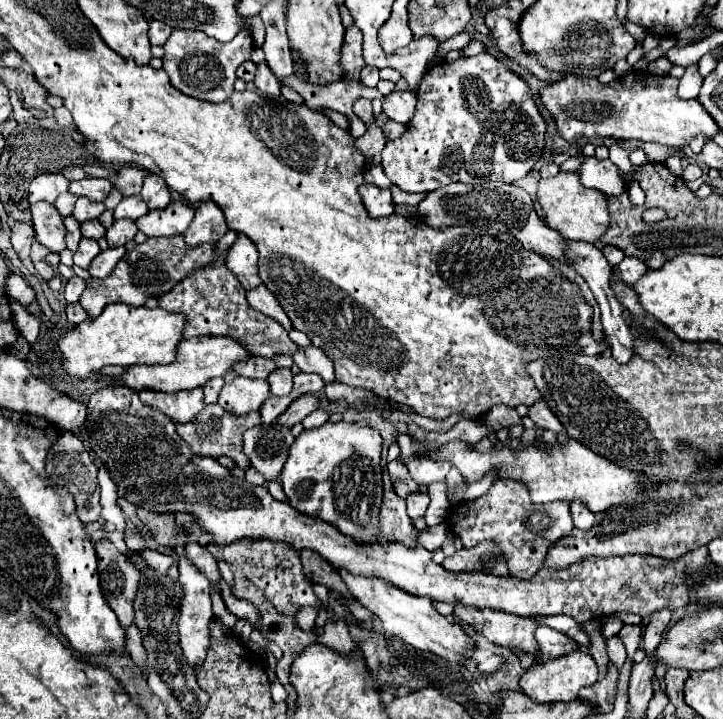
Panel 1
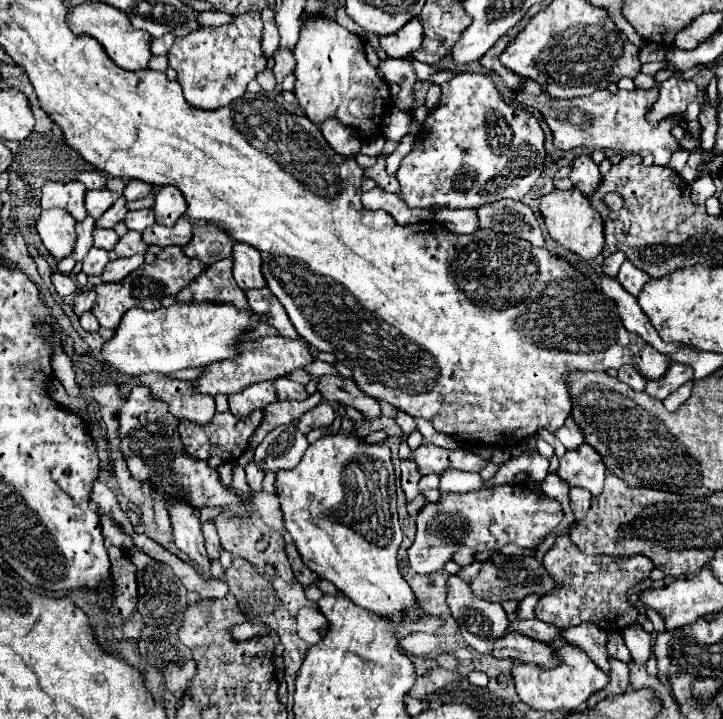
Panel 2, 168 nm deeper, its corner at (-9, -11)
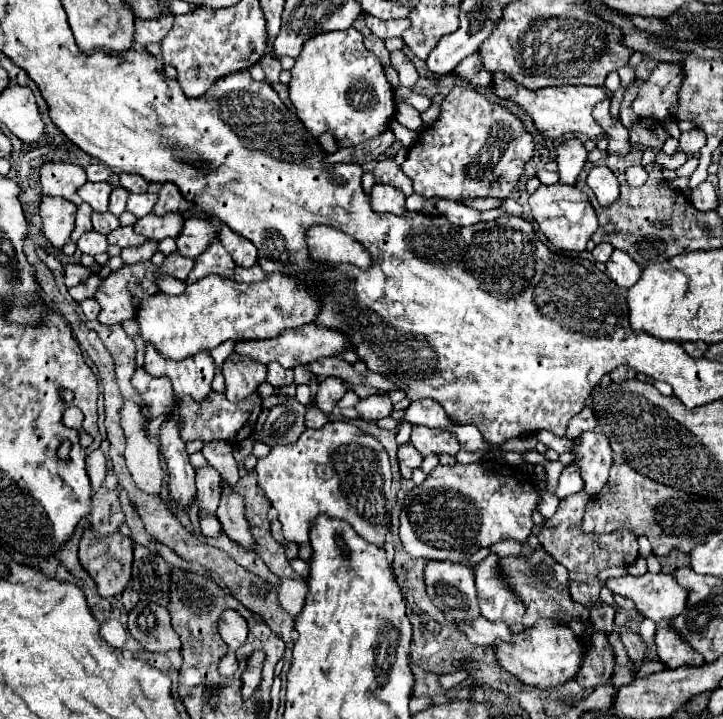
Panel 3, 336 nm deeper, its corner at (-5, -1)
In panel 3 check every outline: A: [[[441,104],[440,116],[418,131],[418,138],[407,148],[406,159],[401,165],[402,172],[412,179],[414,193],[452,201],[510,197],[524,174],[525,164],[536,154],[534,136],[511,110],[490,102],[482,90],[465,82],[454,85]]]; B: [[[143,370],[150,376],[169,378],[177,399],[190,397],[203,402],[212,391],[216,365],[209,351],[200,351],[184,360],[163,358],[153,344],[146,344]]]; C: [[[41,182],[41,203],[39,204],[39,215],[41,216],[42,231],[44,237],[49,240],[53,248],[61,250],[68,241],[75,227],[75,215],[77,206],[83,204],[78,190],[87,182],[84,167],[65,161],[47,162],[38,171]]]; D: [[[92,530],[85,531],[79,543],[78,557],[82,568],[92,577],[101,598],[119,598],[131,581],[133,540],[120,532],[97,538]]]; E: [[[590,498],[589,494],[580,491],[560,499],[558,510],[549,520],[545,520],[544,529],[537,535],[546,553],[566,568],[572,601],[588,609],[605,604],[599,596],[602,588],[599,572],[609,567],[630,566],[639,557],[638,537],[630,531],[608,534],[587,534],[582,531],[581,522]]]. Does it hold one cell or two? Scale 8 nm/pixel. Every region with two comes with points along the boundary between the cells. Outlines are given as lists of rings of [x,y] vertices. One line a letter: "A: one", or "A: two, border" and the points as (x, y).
A: one
B: one
C: two, border (43, 196), (64, 197), (76, 207)
D: one
E: one

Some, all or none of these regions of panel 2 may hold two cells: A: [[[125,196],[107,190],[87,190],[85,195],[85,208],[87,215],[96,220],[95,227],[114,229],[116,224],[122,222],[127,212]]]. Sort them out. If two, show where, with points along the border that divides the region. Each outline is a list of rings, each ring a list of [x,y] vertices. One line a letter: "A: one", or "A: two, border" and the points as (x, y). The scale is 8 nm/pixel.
A: two, border (119, 195), (109, 208), (96, 220)

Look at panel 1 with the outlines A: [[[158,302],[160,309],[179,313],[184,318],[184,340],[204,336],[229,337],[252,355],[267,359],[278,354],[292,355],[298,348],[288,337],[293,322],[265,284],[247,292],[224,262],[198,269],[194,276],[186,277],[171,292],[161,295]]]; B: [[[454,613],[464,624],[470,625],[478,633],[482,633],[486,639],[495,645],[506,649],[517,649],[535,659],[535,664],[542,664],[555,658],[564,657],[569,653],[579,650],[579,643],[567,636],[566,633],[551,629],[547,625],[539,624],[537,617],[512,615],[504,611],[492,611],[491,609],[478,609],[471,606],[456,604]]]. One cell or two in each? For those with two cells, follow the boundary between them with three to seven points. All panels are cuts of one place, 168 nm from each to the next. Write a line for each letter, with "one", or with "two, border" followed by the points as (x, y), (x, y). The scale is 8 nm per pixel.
A: two, border (248, 292), (245, 295), (251, 306), (277, 320), (288, 331)
B: two, border (540, 624), (535, 629), (534, 638), (538, 643), (539, 656), (542, 661)

